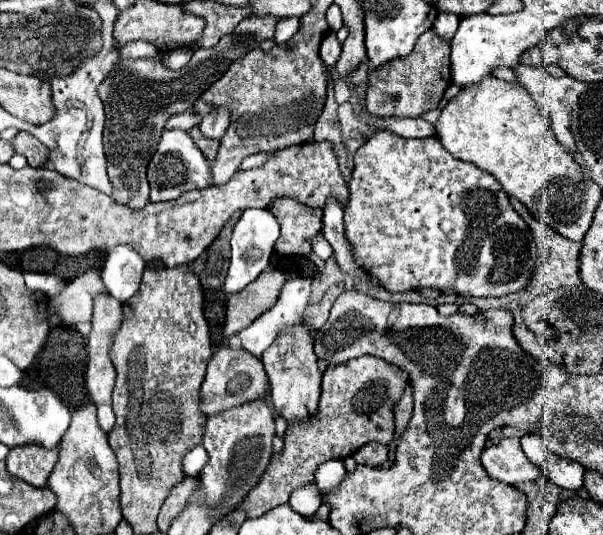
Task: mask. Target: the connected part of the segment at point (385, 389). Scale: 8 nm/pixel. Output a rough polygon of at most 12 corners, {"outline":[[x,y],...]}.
{"outline":[[371,354],[329,364],[319,416],[237,510],[257,518],[319,464],[389,444],[409,376]]}

